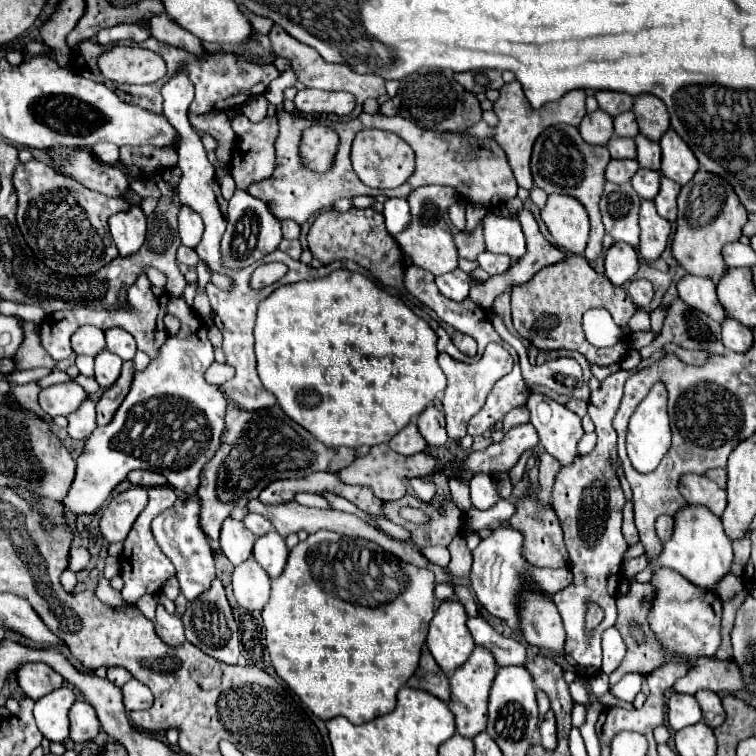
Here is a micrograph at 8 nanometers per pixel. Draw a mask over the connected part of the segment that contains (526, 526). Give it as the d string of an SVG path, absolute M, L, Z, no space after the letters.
M530 484L528 496L524 496L516 502L516 512L510 518L510 524L524 534L524 558L530 560L532 566L564 568L564 566L568 566L568 552L566 552L566 546L564 546L560 520L554 512L552 504L544 504L536 498L538 490L540 490L538 484Z

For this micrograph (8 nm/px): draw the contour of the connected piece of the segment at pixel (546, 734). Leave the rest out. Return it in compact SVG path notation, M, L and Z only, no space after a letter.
M548 710L544 720L540 722L540 736L542 736L542 744L544 744L546 750L556 748L556 720L554 720L552 710Z

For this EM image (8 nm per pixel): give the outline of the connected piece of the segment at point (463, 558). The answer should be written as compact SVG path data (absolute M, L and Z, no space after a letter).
M458 534L458 536L450 542L448 550L450 550L450 554L452 554L452 560L450 560L448 568L452 570L452 574L454 574L454 576L462 576L462 578L466 578L466 576L470 574L472 552L468 550L468 546L466 546L464 538Z

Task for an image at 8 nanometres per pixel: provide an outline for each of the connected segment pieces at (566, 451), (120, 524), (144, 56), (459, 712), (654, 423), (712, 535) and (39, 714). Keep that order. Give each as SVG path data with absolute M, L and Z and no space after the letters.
M532 394L526 402L532 414L532 424L538 430L540 446L554 456L562 466L568 466L578 456L578 442L584 436L580 418L566 406L548 400L542 394Z
M130 488L104 508L100 518L100 532L108 542L124 542L138 514L144 510L148 502L148 494L144 488Z
M136 44L112 46L100 56L98 66L104 78L126 84L152 84L166 74L162 56Z
M476 646L474 652L470 654L470 658L466 660L466 664L462 664L460 668L456 668L452 672L452 676L450 676L452 696L450 696L448 708L456 718L458 734L462 734L466 738L474 738L478 732L486 730L488 694L490 694L490 686L492 686L492 680L496 676L496 670L498 670L498 664L494 664L494 656L490 656L490 650Z
M656 383L648 396L636 406L628 424L628 458L638 472L652 472L670 448L670 419L667 411L667 391L663 383Z
M688 504L674 514L674 534L668 542L664 542L664 548L662 548L660 556L654 558L652 564L642 574L634 576L634 580L648 582L654 574L652 570L656 568L656 564L664 564L666 568L672 568L672 570L680 572L692 584L696 584L700 588L706 588L706 590L712 590L730 572L732 560L734 560L732 542L724 534L720 518L714 516L706 506Z
M66 686L36 700L34 718L44 738L50 742L64 742L68 738L68 712L74 700L74 690Z

